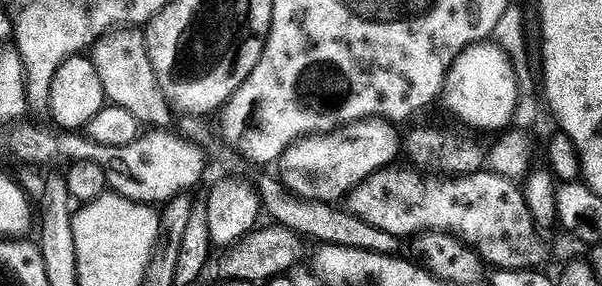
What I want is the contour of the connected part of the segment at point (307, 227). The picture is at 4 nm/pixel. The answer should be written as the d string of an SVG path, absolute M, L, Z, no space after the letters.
M265 177L259 186L260 202L264 211L275 221L287 227L296 227L302 232L308 231L320 244L345 246L353 249L367 250L370 253L394 254L398 249L399 239L387 232L377 229L362 218L349 211L325 209L326 206L304 201L291 196L290 190L277 178Z

